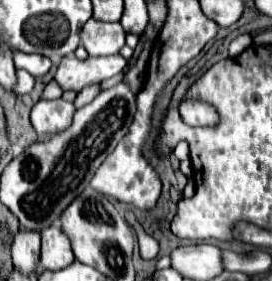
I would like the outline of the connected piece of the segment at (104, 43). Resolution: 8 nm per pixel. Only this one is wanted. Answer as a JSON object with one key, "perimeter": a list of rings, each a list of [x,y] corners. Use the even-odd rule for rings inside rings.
{"perimeter":[[[90,19],[80,35],[90,57],[118,55],[126,43],[126,31],[120,23],[104,23],[98,19]]]}

